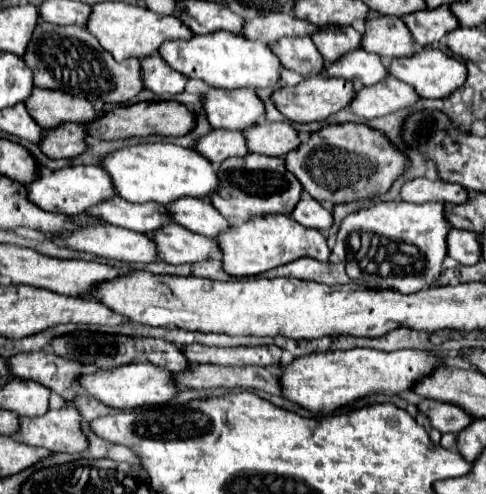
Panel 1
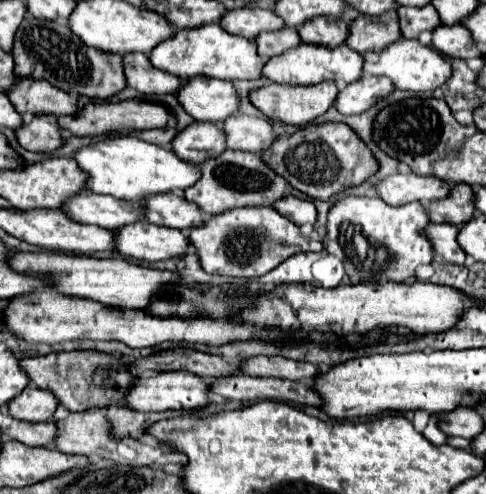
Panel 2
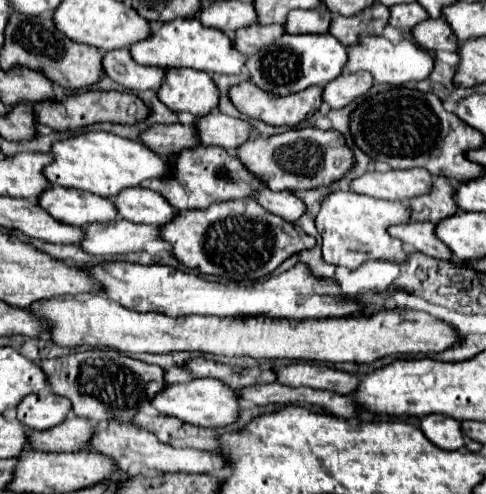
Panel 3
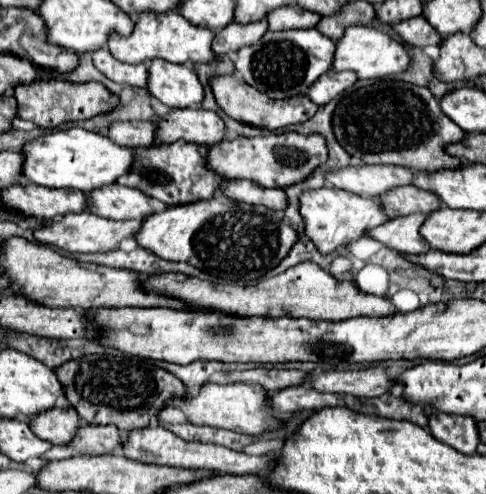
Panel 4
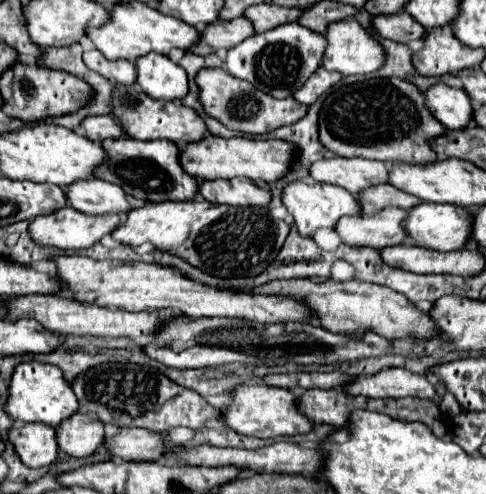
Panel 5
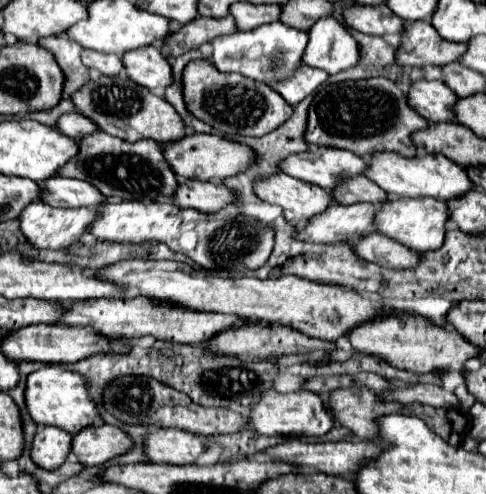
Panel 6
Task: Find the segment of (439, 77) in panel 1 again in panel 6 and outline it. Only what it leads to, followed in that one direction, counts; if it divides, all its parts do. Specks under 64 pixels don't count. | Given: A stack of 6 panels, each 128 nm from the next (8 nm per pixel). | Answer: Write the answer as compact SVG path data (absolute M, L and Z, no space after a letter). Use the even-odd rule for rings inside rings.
M328 16L310 28L310 42L304 52L304 62L322 68L328 74L354 68L360 60L360 44L350 36L348 26Z

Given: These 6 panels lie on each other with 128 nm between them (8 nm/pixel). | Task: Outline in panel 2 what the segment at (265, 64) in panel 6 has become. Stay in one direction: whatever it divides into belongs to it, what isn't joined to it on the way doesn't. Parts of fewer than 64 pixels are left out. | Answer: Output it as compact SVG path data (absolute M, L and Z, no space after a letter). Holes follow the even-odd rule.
M302 42L300 46L284 52L282 56L270 58L262 72L268 80L278 82L278 84L304 84L306 86L306 84L318 84L324 80L352 84L352 80L360 80L362 64L364 64L364 56L358 52L352 52L352 48L348 48L346 44L330 50L326 46L314 46L314 44Z

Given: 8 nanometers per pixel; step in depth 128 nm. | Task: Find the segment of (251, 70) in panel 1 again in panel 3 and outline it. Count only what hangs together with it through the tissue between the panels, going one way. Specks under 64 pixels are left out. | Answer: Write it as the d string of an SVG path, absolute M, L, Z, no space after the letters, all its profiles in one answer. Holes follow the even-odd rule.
M198 18L188 20L172 20L154 32L152 38L136 42L132 48L132 58L142 66L158 66L158 68L194 68L208 74L240 74L244 68L246 56L236 52L232 38L222 30L202 26Z

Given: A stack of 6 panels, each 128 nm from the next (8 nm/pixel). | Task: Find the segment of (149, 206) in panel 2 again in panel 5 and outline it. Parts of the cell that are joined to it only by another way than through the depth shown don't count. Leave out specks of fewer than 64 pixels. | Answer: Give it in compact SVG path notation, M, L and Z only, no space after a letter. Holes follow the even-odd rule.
M92 178L92 180L80 180L80 184L72 184L66 190L68 196L68 204L72 208L76 208L78 212L84 214L128 214L132 210L126 192L116 186L116 184L108 184L104 180Z

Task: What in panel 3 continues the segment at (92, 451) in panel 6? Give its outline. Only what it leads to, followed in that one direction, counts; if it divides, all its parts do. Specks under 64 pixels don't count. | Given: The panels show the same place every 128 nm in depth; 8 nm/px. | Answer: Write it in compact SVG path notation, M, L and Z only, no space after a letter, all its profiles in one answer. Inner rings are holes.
M50 390L26 396L20 402L18 420L32 430L46 430L64 420L64 416L70 412L70 400L62 398L58 394L52 394Z

